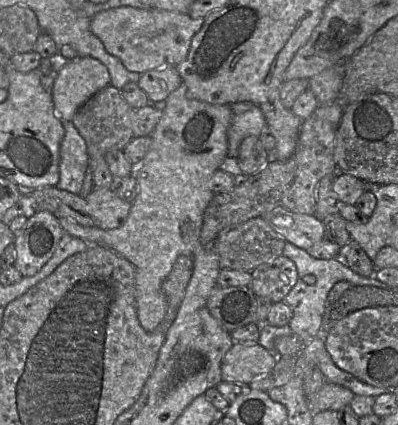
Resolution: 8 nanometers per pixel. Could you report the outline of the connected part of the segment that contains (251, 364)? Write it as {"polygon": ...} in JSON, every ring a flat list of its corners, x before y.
{"polygon":[[234,343,221,364,222,380,229,383,250,385,266,376,277,362,277,355,257,343]]}

